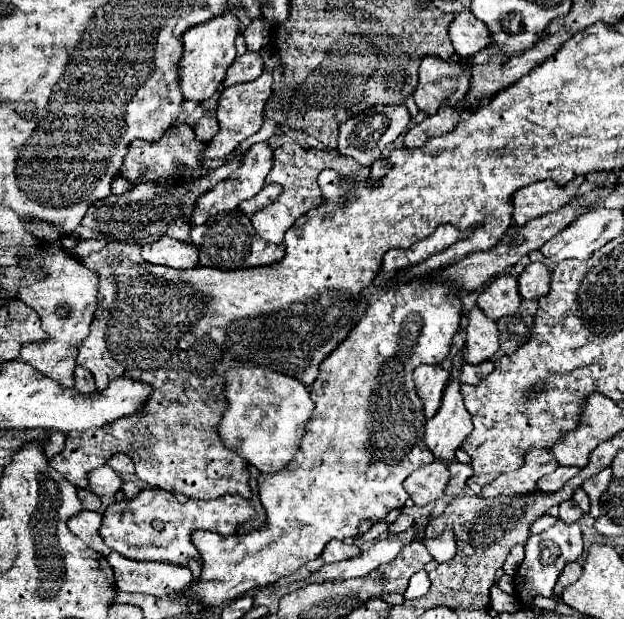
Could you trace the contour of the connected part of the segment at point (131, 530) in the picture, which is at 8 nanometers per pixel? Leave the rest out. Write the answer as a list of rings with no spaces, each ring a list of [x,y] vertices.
[[[145,489],[141,491],[135,499],[125,499],[115,505],[111,505],[103,513],[103,523],[99,527],[99,535],[109,545],[113,551],[125,555],[127,559],[137,559],[137,561],[171,561],[177,565],[187,565],[187,559],[199,559],[197,549],[191,543],[191,531],[195,529],[209,529],[221,535],[233,535],[237,531],[239,523],[245,523],[253,517],[253,509],[247,503],[247,499],[239,495],[223,495],[215,501],[199,501],[199,499],[189,499],[187,503],[179,503],[173,493],[159,491],[159,489]]]

